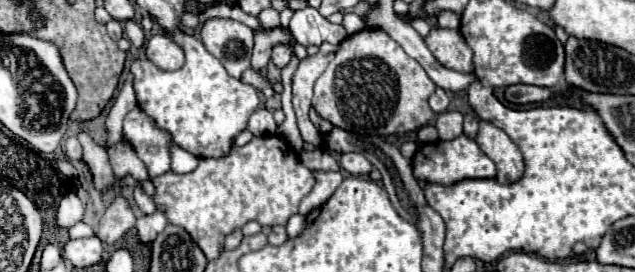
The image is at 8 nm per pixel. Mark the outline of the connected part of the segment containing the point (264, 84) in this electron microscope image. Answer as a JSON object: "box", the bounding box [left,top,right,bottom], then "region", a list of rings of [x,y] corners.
{"box":[240,68,274,98],"region":[[[248,68],[248,70],[242,74],[240,80],[242,80],[244,84],[250,84],[250,86],[254,86],[256,90],[260,90],[266,98],[270,98],[270,96],[274,94],[268,76],[266,76],[264,72],[260,72],[260,70],[252,70],[252,68]]]}

